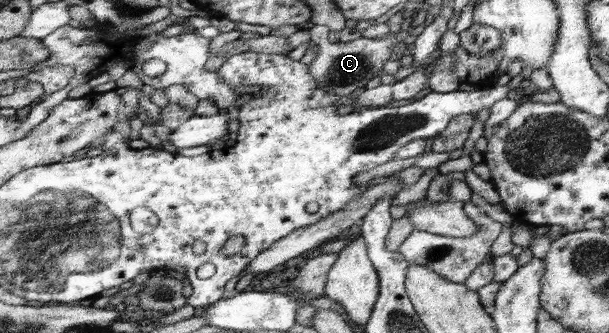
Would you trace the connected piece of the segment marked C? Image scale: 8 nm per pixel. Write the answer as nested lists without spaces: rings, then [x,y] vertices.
[[[314,25],[309,27],[311,40],[316,42],[318,46],[318,55],[312,61],[312,65],[308,70],[310,76],[318,81],[318,88],[322,88],[324,92],[336,94],[336,96],[346,97],[353,92],[359,92],[360,88],[364,88],[366,83],[373,77],[380,76],[383,66],[388,62],[391,53],[391,46],[404,41],[411,31],[397,30],[396,33],[388,31],[380,38],[360,37],[358,39],[341,42],[328,35],[324,25]]]

